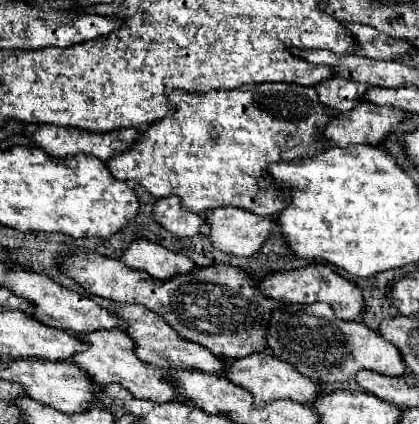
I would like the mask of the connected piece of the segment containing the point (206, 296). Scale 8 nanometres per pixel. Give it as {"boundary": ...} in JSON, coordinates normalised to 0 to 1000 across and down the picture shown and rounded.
{"boundary":[[[184,594],[155,604],[146,627],[212,693],[289,712],[289,717],[341,717],[399,755],[432,797],[470,807],[499,821],[513,840],[537,849],[585,844],[604,830],[637,825],[637,774],[656,726],[675,726],[675,712],[637,703],[618,689],[618,670],[575,632],[561,627],[494,627],[465,632],[451,646],[413,651],[394,665],[365,660],[341,637],[317,637],[289,613],[265,613],[227,594]]]}

